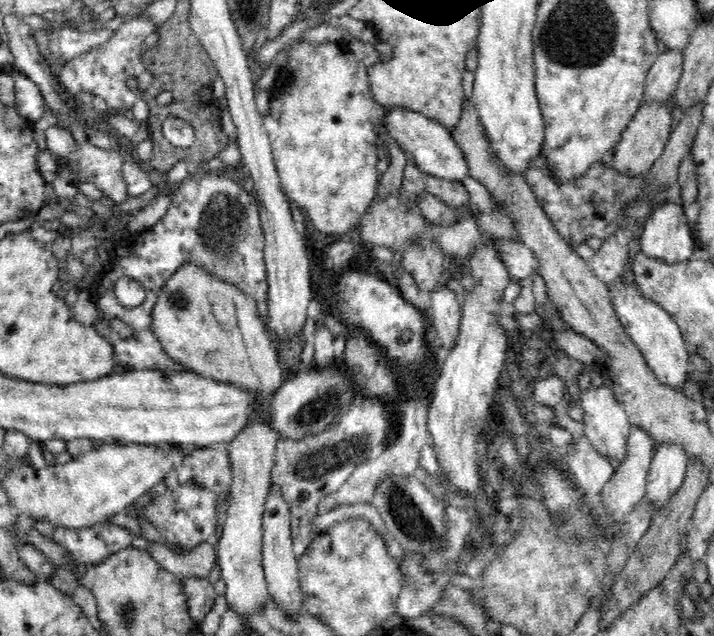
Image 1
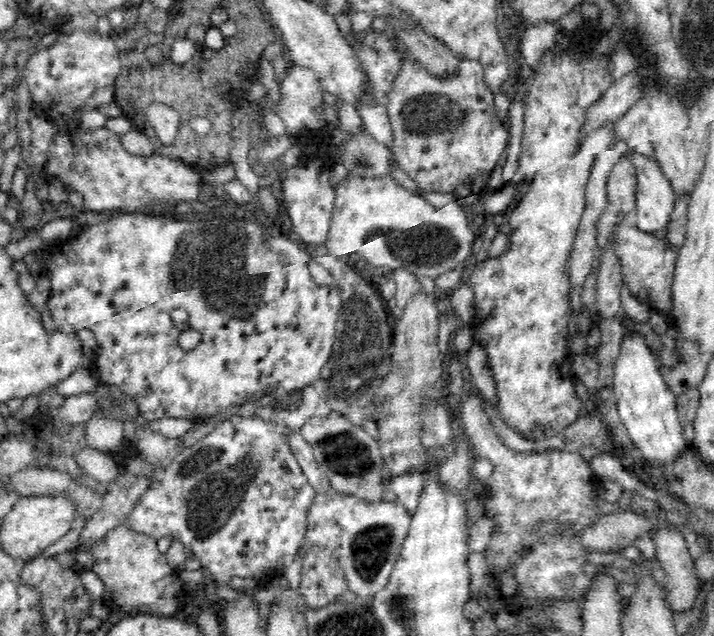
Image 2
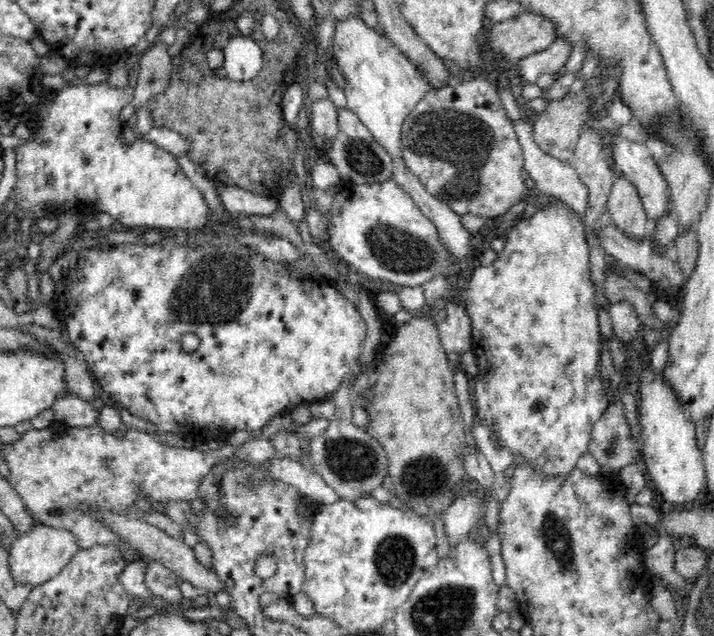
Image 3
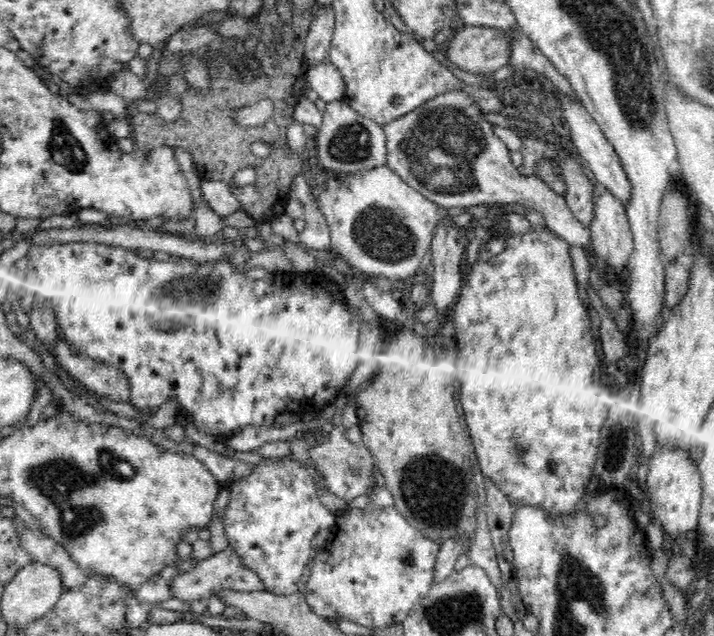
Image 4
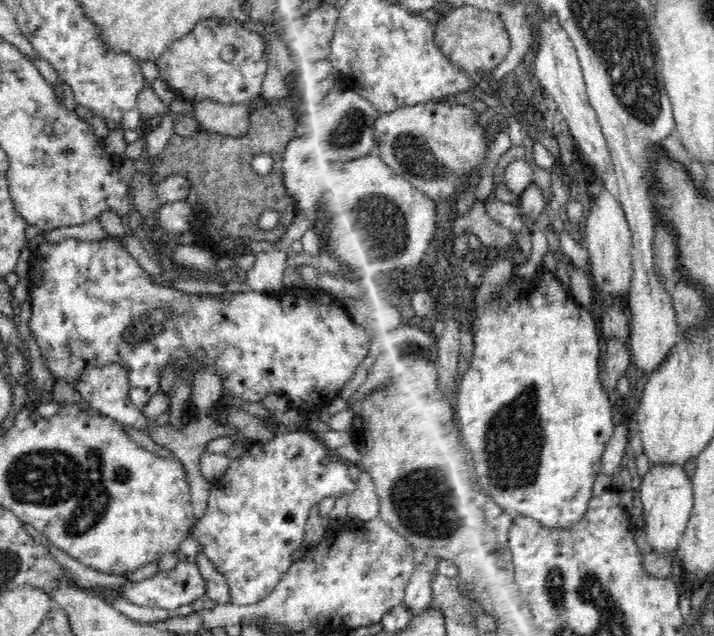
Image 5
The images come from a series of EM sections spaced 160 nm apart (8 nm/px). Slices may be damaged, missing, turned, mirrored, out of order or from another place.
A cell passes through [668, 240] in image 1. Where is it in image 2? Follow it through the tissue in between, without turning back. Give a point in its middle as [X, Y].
[655, 201]

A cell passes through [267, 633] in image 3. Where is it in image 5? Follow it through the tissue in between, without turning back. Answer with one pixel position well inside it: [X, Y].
[171, 589]

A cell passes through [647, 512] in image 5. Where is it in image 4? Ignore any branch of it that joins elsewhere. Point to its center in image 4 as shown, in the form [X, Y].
[674, 484]

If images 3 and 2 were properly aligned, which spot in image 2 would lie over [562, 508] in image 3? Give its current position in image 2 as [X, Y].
[545, 503]

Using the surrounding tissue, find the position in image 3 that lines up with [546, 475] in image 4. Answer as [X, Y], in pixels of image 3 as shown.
[544, 471]

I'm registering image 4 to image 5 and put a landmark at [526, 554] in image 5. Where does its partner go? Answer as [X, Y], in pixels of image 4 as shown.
[534, 571]

